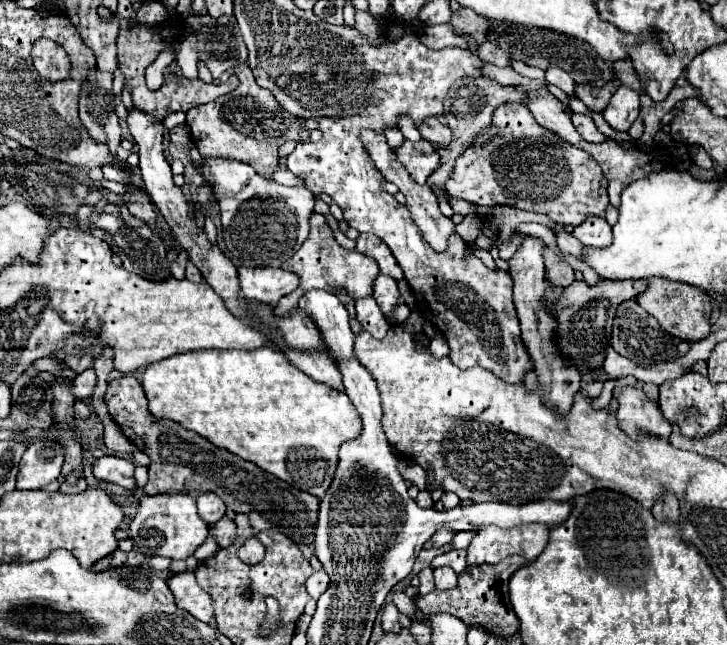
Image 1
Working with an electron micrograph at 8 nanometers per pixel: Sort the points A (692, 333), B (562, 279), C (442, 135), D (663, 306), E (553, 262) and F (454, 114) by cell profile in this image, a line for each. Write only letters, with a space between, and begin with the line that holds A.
A D
B E
C
F

